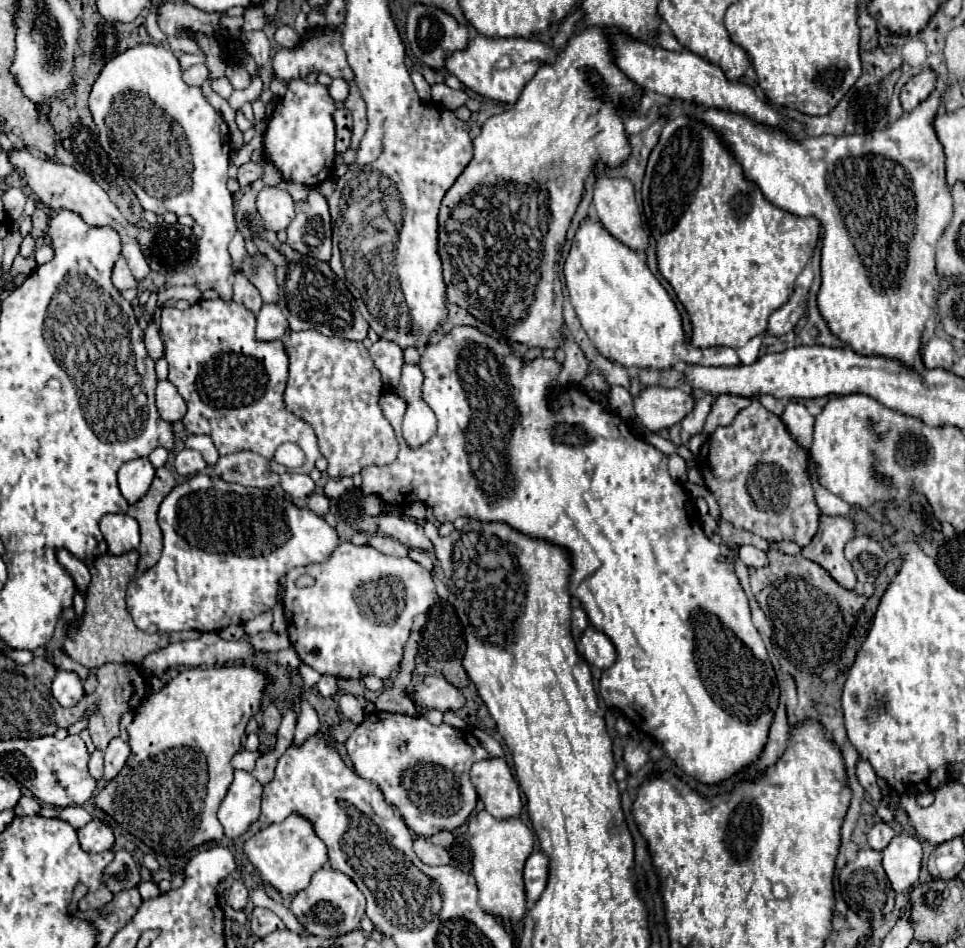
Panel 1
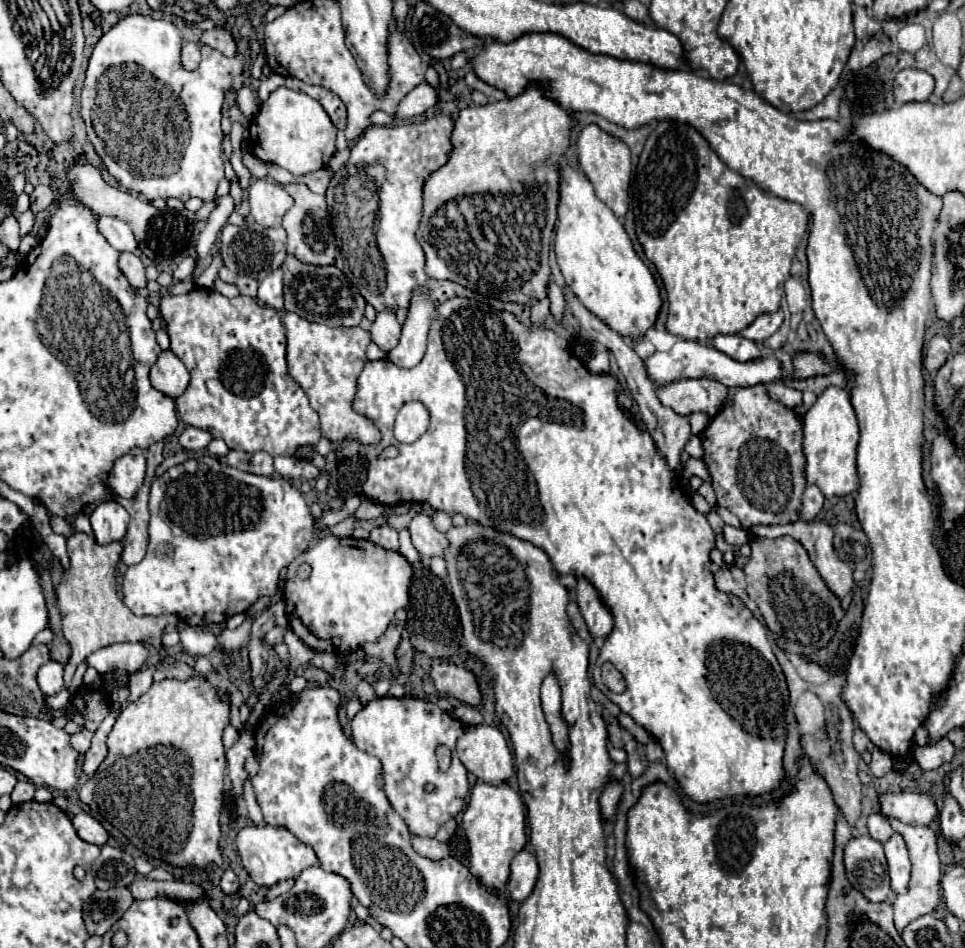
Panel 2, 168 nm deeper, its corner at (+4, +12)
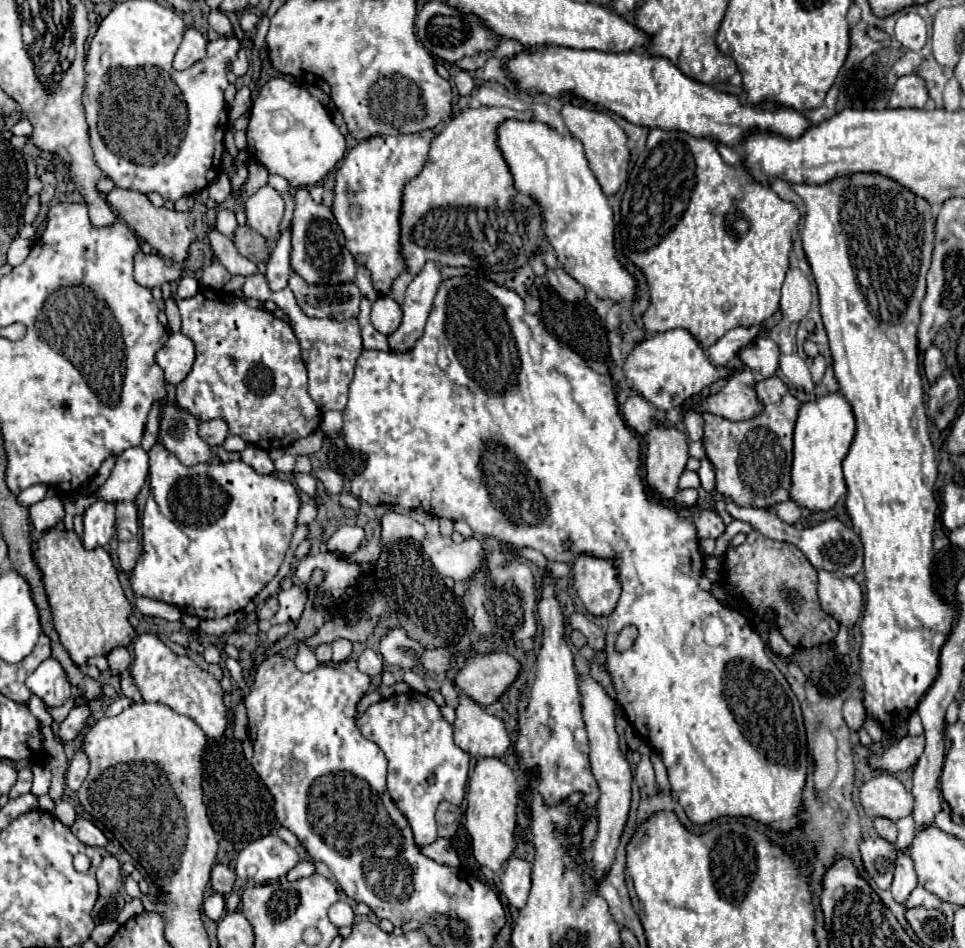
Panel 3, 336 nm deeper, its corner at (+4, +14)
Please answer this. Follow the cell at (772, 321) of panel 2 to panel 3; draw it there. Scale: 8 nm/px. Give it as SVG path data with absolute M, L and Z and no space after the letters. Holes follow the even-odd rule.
M737 326L733 330L729 330L721 340L717 340L709 350L707 350L707 356L713 364L719 364L719 366L725 366L729 364L729 360L733 358L733 354L747 346L749 340L753 340L753 336L757 336L757 332L761 332L763 326Z

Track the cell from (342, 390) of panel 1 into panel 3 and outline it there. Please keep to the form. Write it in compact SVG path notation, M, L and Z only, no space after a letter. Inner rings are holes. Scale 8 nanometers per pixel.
M263 272L247 276L245 284L243 284L243 292L245 292L247 298L257 298L261 302L271 300L271 302L277 304L277 308L283 314L287 314L291 328L293 328L293 332L299 340L299 346L301 346L301 358L303 358L307 372L309 372L309 396L315 400L315 404L319 406L321 412L329 412L329 410L343 412L345 404L347 404L347 390L349 390L349 384L353 380L355 362L363 352L361 326L359 326L357 318L349 318L349 320L343 320L343 322L309 318L301 312L301 308L295 302L295 296L289 288L283 288L279 292L267 290Z

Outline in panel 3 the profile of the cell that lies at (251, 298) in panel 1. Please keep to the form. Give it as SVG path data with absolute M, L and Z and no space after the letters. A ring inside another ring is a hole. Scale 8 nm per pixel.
M213 262L211 266L207 266L201 274L201 284L213 290L221 290L229 280L231 280L231 272L221 264L221 262Z

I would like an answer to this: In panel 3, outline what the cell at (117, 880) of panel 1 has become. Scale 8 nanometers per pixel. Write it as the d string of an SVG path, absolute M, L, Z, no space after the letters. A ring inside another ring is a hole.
M107 854L103 856L103 862L97 870L97 882L99 882L99 894L101 896L109 896L109 894L117 894L123 886L123 872L121 872L121 862Z

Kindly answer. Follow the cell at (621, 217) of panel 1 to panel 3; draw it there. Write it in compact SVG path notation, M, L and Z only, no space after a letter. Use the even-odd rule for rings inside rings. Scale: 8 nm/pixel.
M565 104L563 110L561 110L561 116L563 116L565 126L573 134L573 138L577 138L583 144L589 168L595 174L595 178L597 178L603 194L605 196L613 196L621 188L621 184L625 182L625 178L627 178L629 148L627 148L627 136L625 136L625 132L605 112L595 112L595 110L587 110L587 108Z

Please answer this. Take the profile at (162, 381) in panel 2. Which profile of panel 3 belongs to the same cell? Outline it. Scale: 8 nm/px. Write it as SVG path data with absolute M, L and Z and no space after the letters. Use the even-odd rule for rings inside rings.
M173 332L169 334L169 340L157 352L155 358L161 370L165 372L165 380L177 386L191 372L191 366L195 362L195 348L185 334Z

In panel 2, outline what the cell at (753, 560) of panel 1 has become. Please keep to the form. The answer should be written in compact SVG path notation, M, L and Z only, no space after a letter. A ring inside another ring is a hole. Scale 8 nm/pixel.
M727 524L723 526L723 538L725 538L725 542L729 546L741 546L741 544L745 544L749 540L749 536L747 536L747 532L743 528L727 526Z

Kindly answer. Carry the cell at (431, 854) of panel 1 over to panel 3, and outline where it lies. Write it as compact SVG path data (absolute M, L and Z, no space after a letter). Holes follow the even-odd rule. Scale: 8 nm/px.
M439 838L437 842L433 844L427 844L427 846L421 846L421 852L429 858L433 858L435 862L439 864L447 864L447 866L459 866L459 858L455 854L455 850L451 848L449 840L445 838Z

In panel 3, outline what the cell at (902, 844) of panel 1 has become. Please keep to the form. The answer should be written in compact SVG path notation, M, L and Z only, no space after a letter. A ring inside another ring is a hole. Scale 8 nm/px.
M911 846L905 850L897 848L895 878L891 884L891 894L899 904L903 904L915 886L917 886L917 872L915 872L913 858L911 858Z

